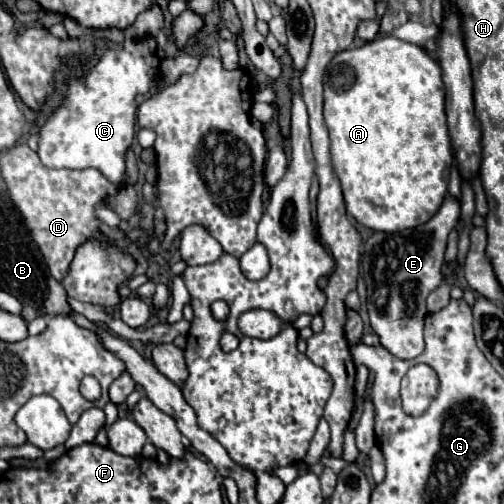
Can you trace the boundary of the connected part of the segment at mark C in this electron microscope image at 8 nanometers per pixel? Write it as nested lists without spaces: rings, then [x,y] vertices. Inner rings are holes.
[[[153,5],[135,19],[135,25],[125,29],[125,47],[121,51],[107,51],[89,75],[71,79],[65,103],[39,131],[41,163],[55,169],[93,167],[111,183],[121,185],[125,179],[125,155],[135,137],[135,97],[151,89],[165,89],[195,69],[197,59],[177,47],[173,35],[165,31],[161,7]]]

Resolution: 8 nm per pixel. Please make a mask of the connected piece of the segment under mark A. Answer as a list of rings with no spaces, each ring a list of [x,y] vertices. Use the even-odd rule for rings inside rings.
[[[385,35],[357,49],[347,49],[347,51],[337,53],[331,59],[327,73],[325,73],[325,125],[329,129],[331,161],[341,181],[347,213],[351,213],[361,225],[375,229],[375,231],[403,231],[403,229],[413,229],[413,227],[427,223],[439,211],[445,199],[445,193],[447,193],[449,171],[453,167],[453,155],[451,155],[451,141],[449,141],[447,123],[445,123],[445,85],[441,81],[441,67],[433,57],[429,57],[429,53],[423,47],[401,41],[391,35]]]

